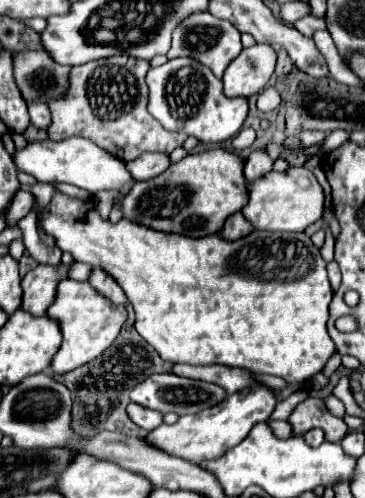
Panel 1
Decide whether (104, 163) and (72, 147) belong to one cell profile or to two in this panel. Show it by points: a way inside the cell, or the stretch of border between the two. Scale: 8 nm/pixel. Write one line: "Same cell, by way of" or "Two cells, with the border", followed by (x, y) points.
Same cell, by way of (90, 149)

